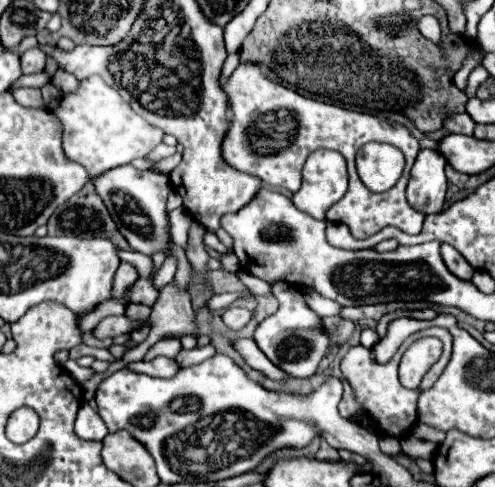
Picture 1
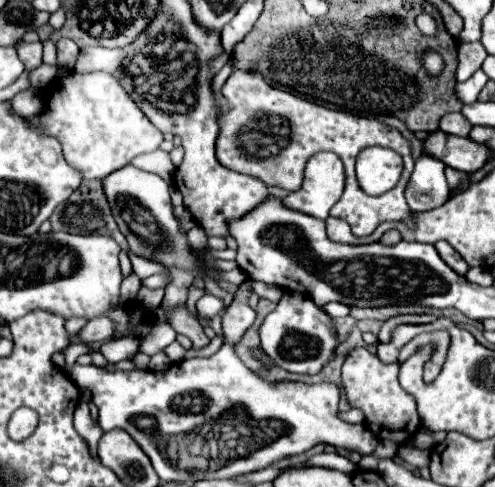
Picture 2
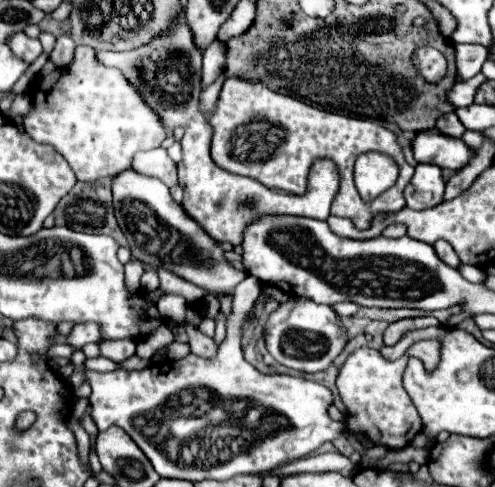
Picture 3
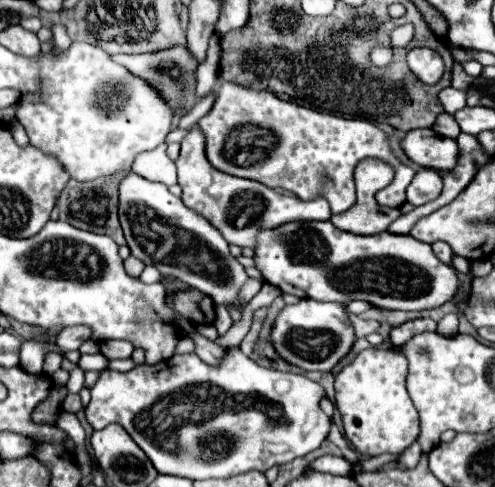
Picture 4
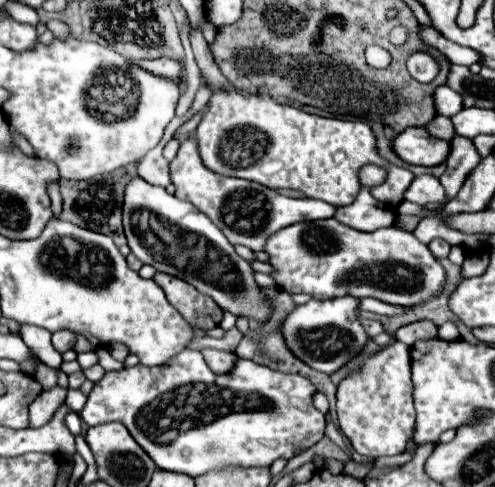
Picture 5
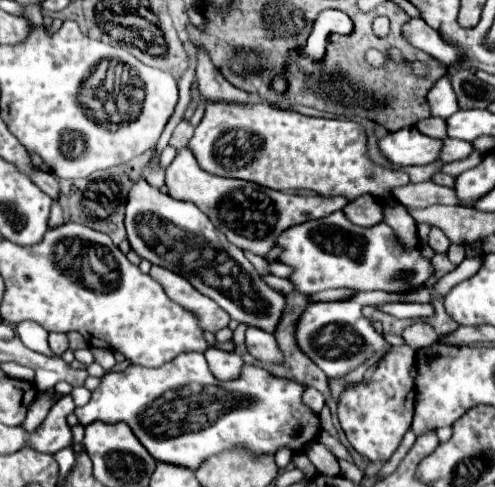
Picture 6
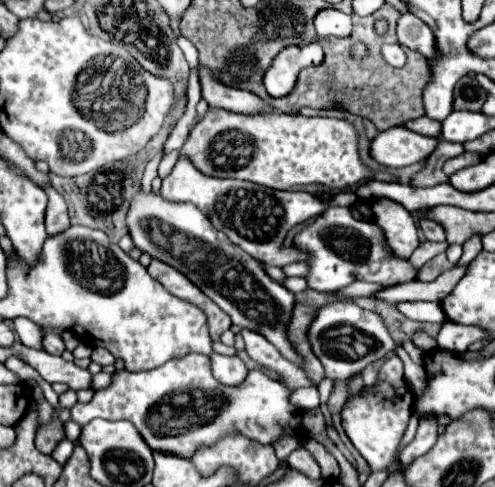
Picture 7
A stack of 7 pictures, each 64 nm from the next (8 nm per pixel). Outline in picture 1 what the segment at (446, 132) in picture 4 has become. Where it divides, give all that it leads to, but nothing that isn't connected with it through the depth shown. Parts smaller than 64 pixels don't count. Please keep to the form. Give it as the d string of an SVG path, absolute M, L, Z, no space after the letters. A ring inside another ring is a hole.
M456 114L450 116L444 124L452 134L472 134L474 132L474 120L468 114Z

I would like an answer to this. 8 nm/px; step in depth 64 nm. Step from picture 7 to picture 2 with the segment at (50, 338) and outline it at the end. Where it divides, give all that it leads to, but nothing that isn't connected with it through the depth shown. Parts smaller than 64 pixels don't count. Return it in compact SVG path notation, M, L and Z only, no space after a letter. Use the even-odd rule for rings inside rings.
M96 318L86 324L86 328L80 332L80 338L84 342L104 342L114 336L114 324L108 318Z

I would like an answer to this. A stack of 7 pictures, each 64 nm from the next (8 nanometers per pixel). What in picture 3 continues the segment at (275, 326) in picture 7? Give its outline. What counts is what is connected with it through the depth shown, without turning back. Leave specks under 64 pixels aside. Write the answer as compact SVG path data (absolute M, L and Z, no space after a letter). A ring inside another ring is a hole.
M128 168L114 176L112 200L118 226L128 238L130 252L136 260L142 260L150 266L162 266L180 278L206 288L214 296L220 292L230 294L236 284L246 278L244 270L236 270L226 262L222 256L224 250L216 246L216 240L208 236L206 230L192 220L180 204L174 204L168 186L158 178Z

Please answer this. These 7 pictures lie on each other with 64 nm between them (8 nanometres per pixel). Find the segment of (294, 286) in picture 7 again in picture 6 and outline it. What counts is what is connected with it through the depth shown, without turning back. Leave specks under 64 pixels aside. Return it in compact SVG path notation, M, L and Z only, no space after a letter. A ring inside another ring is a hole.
M266 275L261 278L268 286L283 294L289 294L294 290L294 286L287 278L280 278L274 275Z

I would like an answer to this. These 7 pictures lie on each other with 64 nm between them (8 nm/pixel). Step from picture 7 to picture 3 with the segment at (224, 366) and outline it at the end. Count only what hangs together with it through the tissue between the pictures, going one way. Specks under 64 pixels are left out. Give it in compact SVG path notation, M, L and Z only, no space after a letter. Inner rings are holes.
M188 320L182 322L188 338L190 338L190 350L196 354L196 356L204 356L204 358L212 358L216 354L216 344L212 338L204 336L194 324L190 324Z

